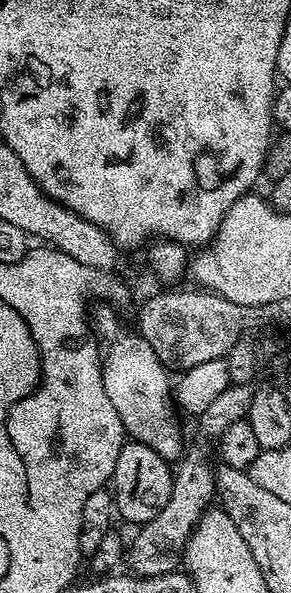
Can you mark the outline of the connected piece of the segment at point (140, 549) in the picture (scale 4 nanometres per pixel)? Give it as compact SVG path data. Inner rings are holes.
M191 444L186 446L171 478L169 503L165 503L165 507L161 507L161 511L157 511L157 515L149 519L149 523L142 525L140 535L126 550L125 561L126 564L131 564L130 572L134 576L156 577L174 573L180 568L191 533L216 500L215 471L216 466L211 465L211 453L205 446Z

